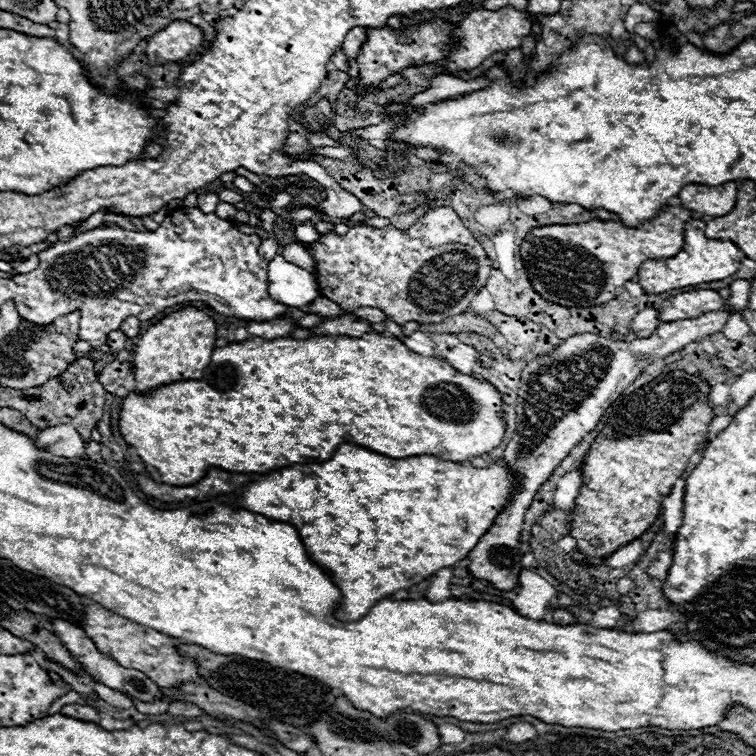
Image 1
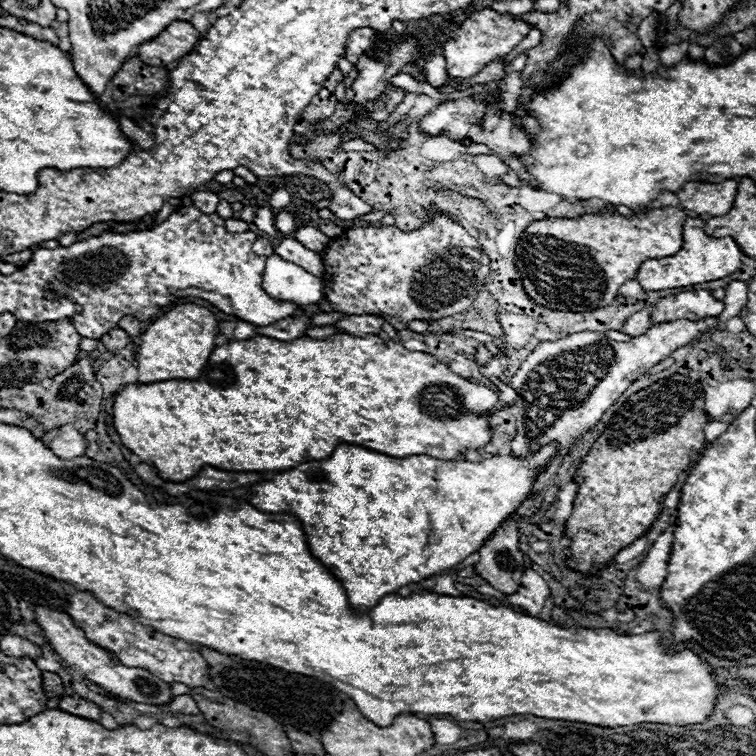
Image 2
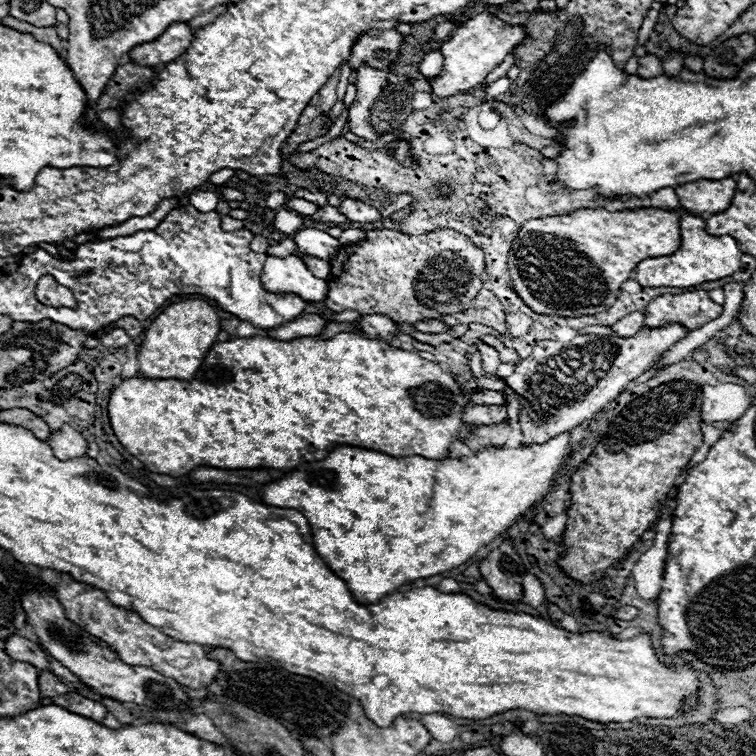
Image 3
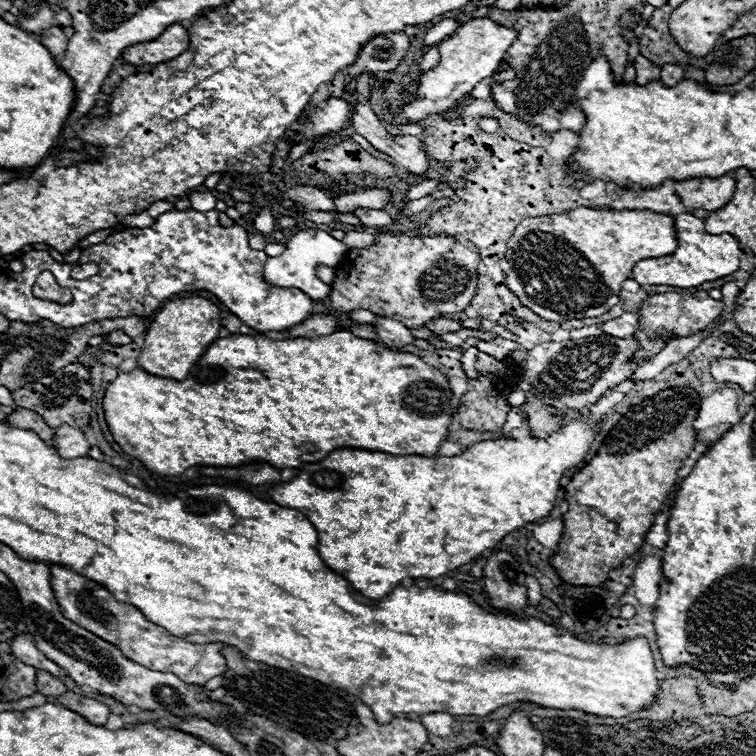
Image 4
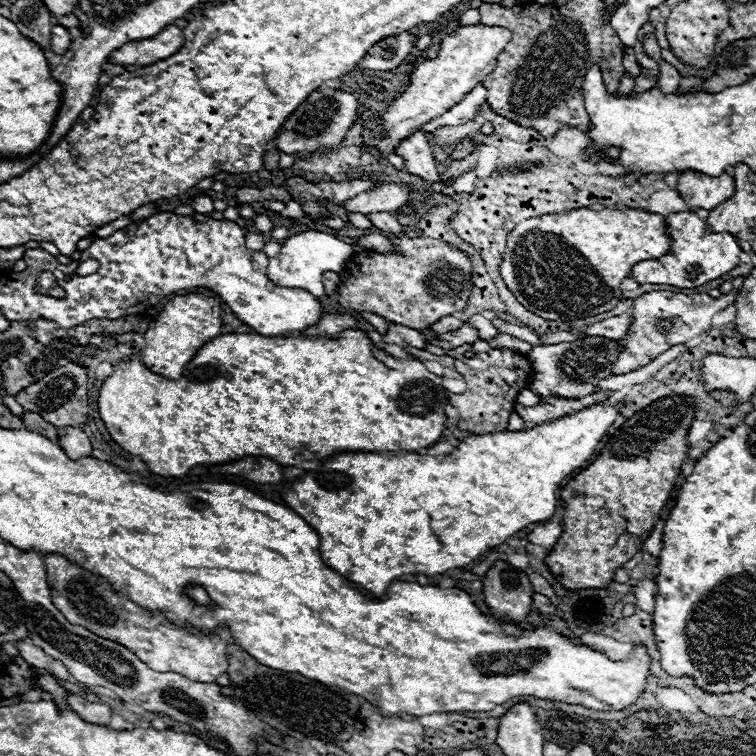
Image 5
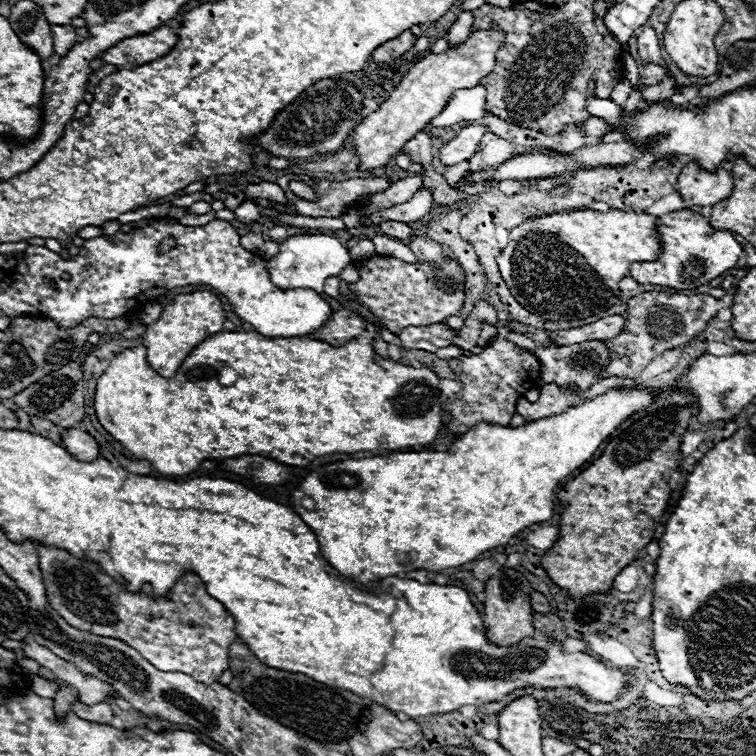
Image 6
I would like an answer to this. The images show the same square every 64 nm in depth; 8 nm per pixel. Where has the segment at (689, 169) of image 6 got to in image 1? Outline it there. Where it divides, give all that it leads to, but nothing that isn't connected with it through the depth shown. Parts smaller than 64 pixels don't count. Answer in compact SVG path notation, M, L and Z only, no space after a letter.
M726 182L720 186L706 186L706 184L686 184L678 198L684 208L694 210L698 214L708 214L712 218L728 214L736 204L738 184Z

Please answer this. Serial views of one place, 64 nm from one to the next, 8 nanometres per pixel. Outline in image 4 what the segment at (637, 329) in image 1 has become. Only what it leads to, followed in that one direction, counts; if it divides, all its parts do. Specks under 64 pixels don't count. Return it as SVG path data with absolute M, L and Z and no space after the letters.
M626 312L620 318L602 322L600 328L608 336L614 336L614 338L630 338L636 332L636 328L638 328L638 314L636 312Z

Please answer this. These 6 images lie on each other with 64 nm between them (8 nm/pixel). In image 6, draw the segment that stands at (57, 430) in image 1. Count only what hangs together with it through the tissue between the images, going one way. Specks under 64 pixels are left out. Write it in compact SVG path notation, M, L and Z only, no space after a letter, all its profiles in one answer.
M64 428L62 430L62 446L76 456L78 460L84 462L92 462L96 458L100 458L100 446L98 442L84 430L78 428Z

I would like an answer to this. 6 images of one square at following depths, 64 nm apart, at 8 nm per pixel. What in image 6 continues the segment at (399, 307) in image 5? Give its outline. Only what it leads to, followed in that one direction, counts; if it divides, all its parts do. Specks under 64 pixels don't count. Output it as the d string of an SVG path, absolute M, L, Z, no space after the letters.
M416 236L410 242L410 248L420 260L424 260L424 264L408 264L392 256L374 256L356 262L360 280L350 284L356 300L382 318L384 326L392 334L398 334L408 326L444 322L454 316L464 302L464 272L456 260L444 256L442 244Z

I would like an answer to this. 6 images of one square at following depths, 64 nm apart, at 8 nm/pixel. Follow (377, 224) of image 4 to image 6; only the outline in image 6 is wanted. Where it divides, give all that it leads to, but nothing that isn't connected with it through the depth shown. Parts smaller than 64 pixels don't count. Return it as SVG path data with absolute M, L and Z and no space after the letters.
M388 220L388 222L382 222L380 228L382 228L382 232L384 232L386 236L392 236L392 238L398 238L398 240L404 240L404 242L414 236L414 230L412 230L408 224L404 224L404 222Z

